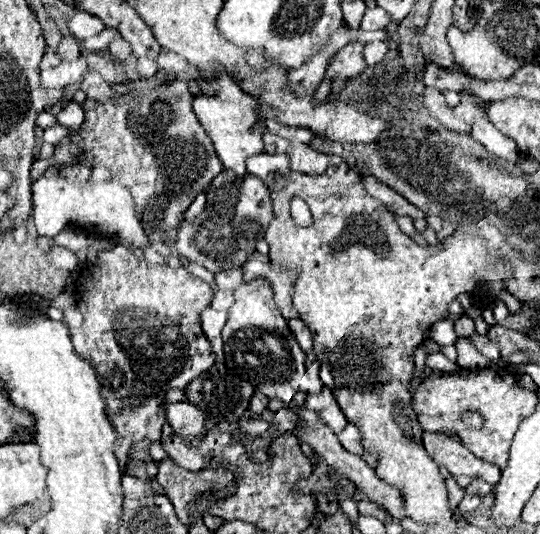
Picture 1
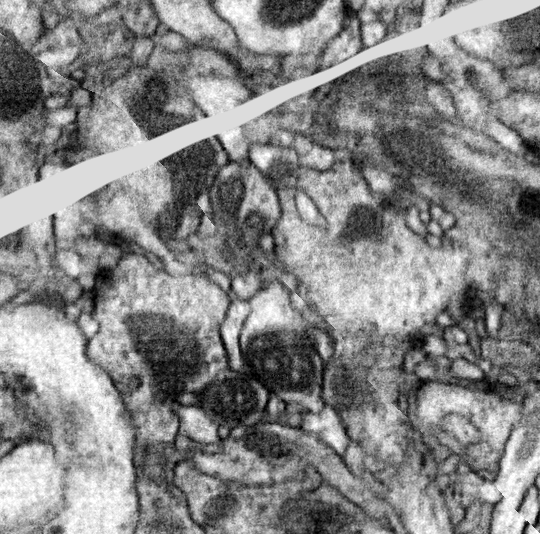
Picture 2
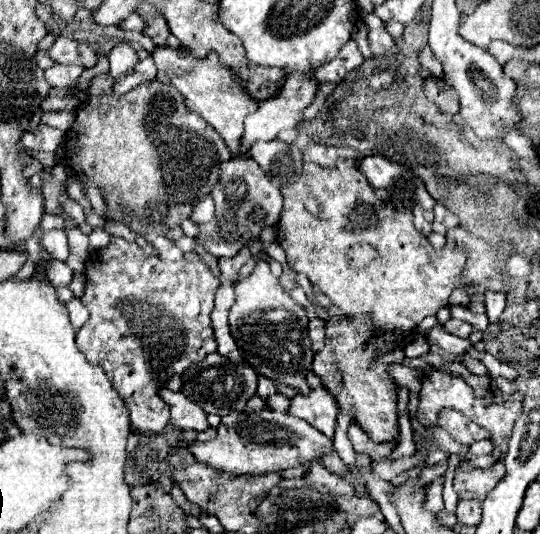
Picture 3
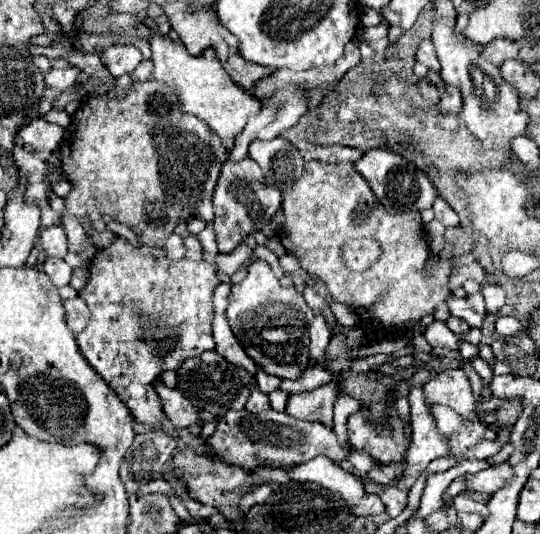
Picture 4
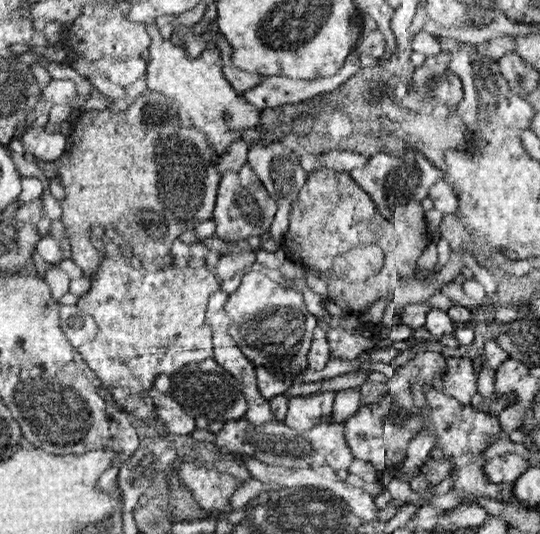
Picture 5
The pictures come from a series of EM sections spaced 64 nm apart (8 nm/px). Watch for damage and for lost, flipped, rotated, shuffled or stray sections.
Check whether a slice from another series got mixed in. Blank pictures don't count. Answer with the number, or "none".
none

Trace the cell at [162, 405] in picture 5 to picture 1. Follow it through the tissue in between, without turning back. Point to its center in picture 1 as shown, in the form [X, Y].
[186, 418]

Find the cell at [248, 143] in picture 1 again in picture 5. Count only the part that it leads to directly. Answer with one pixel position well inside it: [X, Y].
[203, 100]

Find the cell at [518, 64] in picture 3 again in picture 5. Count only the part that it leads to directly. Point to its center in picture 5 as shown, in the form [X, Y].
[522, 77]

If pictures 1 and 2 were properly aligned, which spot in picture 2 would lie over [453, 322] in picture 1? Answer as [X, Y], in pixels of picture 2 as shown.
[445, 335]

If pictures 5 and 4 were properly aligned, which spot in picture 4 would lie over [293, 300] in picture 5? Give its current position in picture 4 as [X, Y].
[293, 290]

